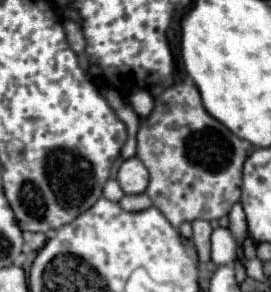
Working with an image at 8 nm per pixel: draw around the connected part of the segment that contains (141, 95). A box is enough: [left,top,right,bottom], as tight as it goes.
[130,89,154,117]

